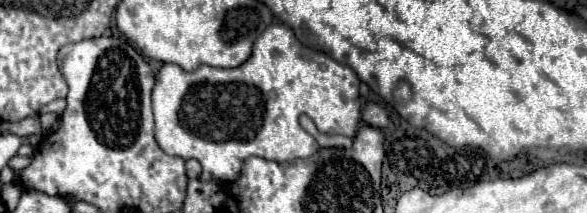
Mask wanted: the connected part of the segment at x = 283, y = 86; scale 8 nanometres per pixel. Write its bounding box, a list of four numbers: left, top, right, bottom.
[153,23,361,181]

